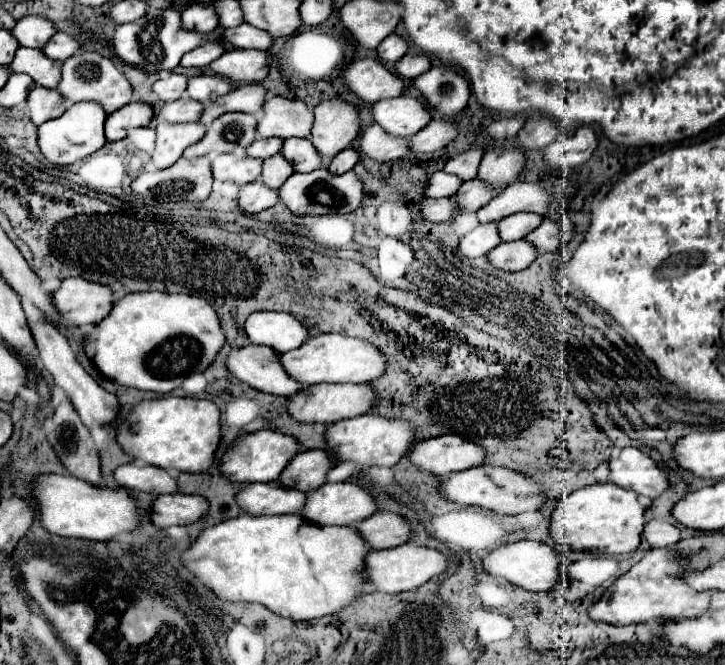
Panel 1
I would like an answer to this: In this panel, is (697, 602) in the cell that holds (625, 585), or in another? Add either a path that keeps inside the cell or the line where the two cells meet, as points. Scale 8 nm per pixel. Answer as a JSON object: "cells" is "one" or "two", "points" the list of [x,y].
{"cells":"one","points":[[661,591]]}

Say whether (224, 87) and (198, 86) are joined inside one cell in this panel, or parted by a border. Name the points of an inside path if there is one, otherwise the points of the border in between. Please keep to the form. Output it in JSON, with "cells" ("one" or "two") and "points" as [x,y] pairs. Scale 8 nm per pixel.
{"cells":"one","points":[[211,81]]}

